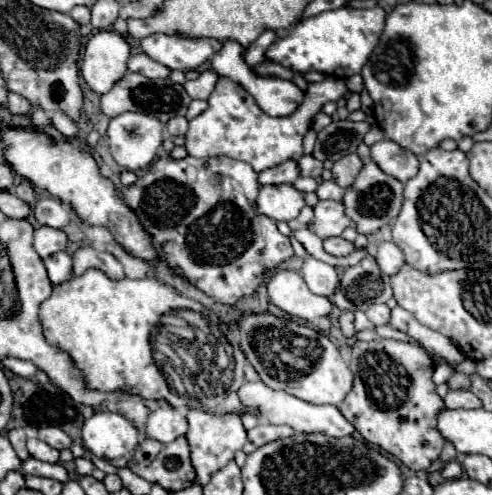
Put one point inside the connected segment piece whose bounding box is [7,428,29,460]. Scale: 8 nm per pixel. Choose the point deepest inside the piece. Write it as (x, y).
(17, 437)

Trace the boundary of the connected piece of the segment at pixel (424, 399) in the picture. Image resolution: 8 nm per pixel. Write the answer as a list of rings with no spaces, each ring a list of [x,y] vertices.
[[[357,340],[351,348],[349,368],[355,384],[339,406],[341,414],[367,442],[383,448],[413,472],[427,470],[445,446],[445,438],[437,432],[437,416],[445,410],[445,402],[439,398],[431,378],[435,370],[431,356],[421,346],[403,340]]]

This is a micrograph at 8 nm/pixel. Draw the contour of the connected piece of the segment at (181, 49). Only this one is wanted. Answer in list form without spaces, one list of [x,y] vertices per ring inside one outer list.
[[[155,34],[141,40],[143,52],[169,70],[195,70],[215,54],[211,38],[187,38],[179,34]]]

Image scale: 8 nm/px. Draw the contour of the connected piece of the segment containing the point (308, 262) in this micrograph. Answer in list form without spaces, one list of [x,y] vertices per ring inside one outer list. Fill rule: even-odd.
[[[311,256],[305,258],[301,276],[307,282],[309,290],[319,296],[331,296],[337,290],[337,270],[325,262],[319,262]]]

